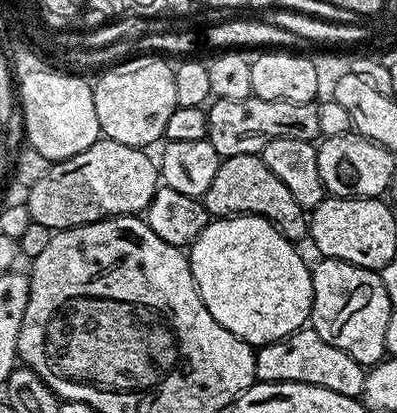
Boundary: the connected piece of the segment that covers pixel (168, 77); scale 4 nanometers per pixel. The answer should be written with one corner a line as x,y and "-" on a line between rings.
143,53
139,59
131,59
120,67
111,67
99,80
94,80
91,92
93,93
93,109
97,109
97,125
102,138
121,141
121,145
129,145
140,149
150,148
150,143
155,143
166,136
169,117
173,117
176,107
179,106
177,90
174,85
175,67
167,64
163,57
152,57

